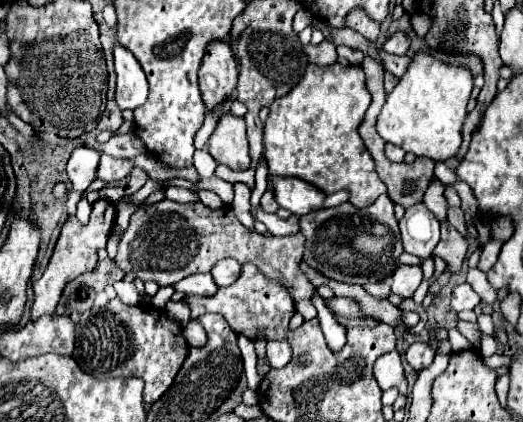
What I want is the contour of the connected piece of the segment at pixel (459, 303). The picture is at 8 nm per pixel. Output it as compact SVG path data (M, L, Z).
M468 283L454 287L454 291L452 291L452 309L454 311L474 309L478 303L480 303L480 297L474 293L474 289Z

